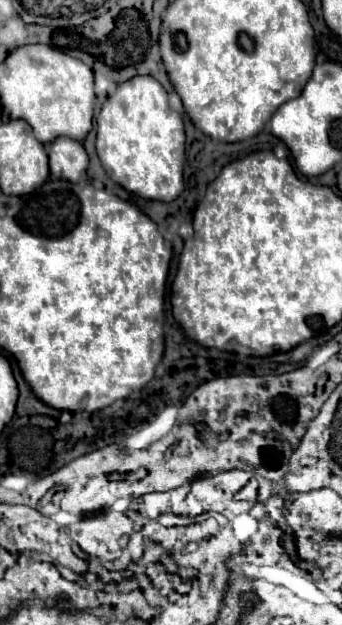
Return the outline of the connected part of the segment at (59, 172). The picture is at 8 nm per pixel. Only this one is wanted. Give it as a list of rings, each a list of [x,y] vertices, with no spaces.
[[[57,138],[49,148],[49,168],[55,178],[79,182],[89,164],[87,152],[81,142],[71,138]]]

